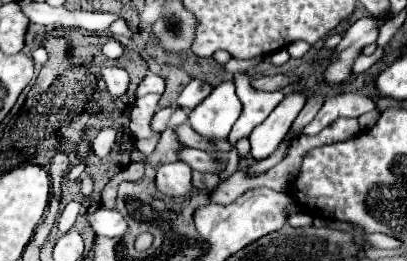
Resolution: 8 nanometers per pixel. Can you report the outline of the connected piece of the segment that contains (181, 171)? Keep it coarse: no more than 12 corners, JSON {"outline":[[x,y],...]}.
{"outline":[[163,164],[155,186],[161,194],[183,196],[191,190],[191,168]]}

